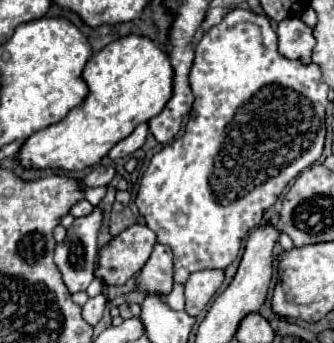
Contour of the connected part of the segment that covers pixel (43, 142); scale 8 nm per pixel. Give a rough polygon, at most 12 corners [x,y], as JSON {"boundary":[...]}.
{"boundary":[[138,34],[88,60],[88,96],[20,150],[94,166],[172,98],[168,52]]}

